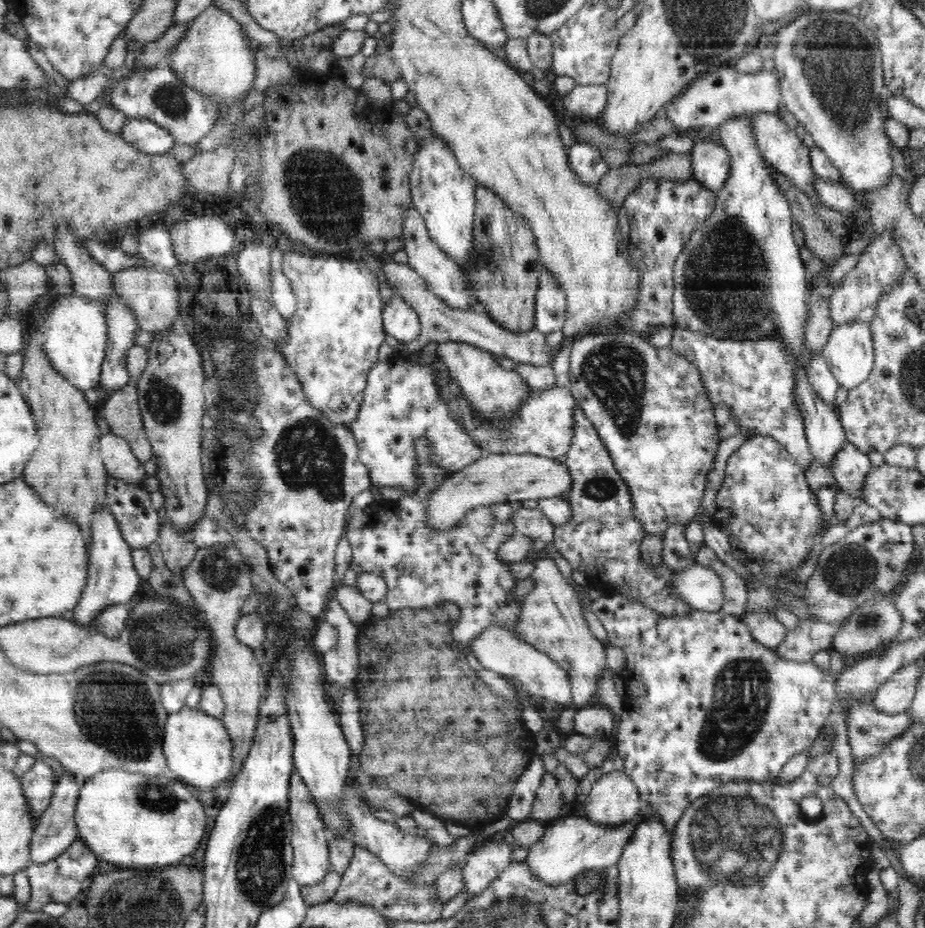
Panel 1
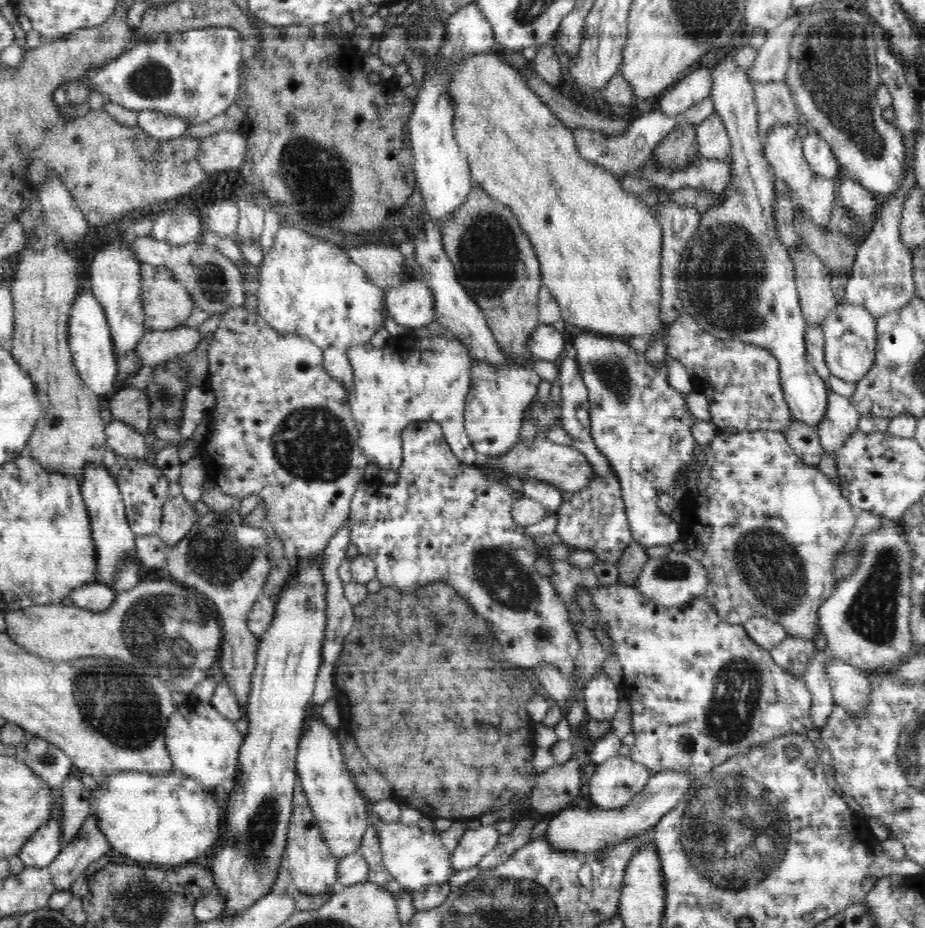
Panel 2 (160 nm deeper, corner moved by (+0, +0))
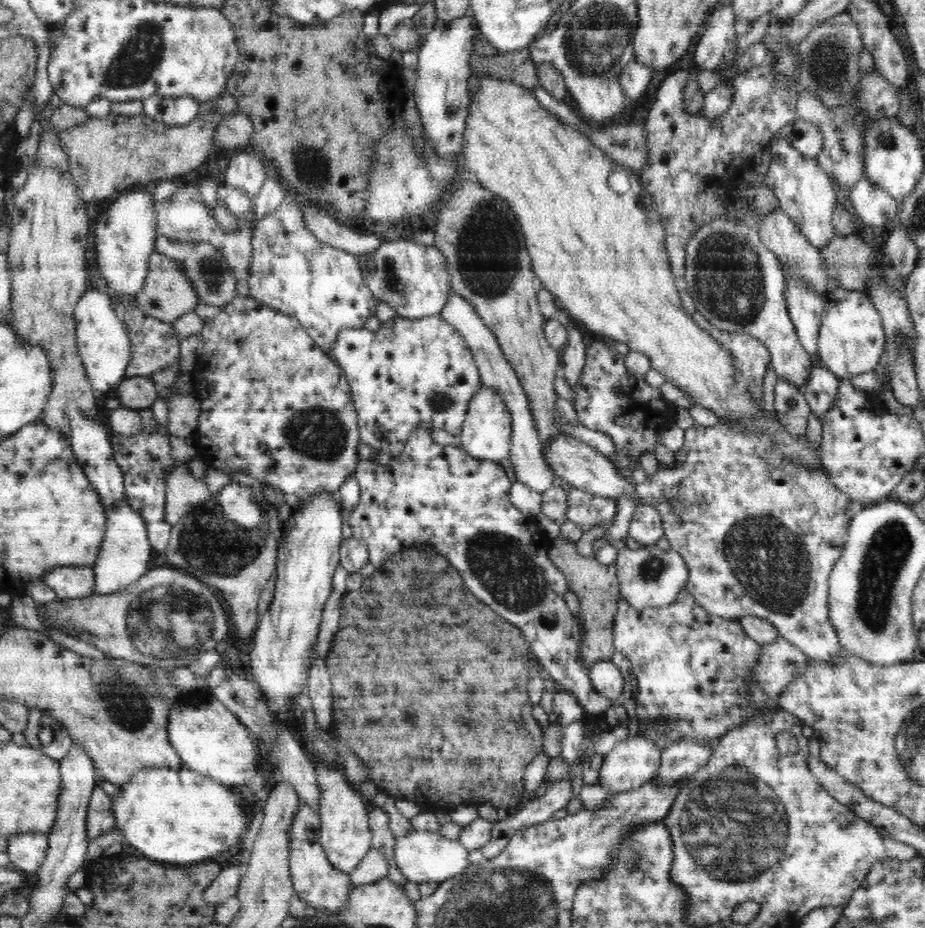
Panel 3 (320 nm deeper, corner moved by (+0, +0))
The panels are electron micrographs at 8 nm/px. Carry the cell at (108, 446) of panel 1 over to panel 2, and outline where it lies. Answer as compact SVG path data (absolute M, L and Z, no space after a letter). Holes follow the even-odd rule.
M112 420L106 427L106 446L114 449L120 457L128 459L146 459L146 438L132 426L118 420Z

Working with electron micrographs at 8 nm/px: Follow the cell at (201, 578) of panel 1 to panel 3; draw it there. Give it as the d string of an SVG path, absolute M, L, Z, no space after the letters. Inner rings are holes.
M231 481L226 484L218 496L211 495L202 505L193 506L189 513L178 521L171 530L165 555L167 565L180 569L184 573L194 575L196 579L206 583L222 598L230 620L234 621L240 642L247 643L247 638L254 636L258 629L258 601L272 572L277 569L278 534L282 526L282 517L274 505L262 504L260 491Z

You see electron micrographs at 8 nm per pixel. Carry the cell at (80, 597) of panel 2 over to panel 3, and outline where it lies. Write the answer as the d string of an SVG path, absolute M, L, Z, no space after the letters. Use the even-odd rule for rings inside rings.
M57 566L50 569L43 581L60 600L81 599L94 595L94 571L90 566Z

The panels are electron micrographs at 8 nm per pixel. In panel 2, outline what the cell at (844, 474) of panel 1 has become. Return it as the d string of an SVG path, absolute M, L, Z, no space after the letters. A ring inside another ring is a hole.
M829 389L827 399L828 408L824 412L820 426L817 426L817 433L823 449L832 459L835 459L835 452L859 428L861 416L851 402L850 396L838 395Z

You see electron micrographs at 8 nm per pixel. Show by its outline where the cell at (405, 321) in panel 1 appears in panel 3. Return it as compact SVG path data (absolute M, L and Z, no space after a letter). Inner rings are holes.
M413 239L380 241L373 253L361 256L359 261L361 262L364 282L372 294L378 301L386 302L398 315L404 318L422 318L422 316L440 314L443 306L446 306L446 302L448 302L450 292L453 292L450 275L446 269L446 259L434 245L422 245Z

